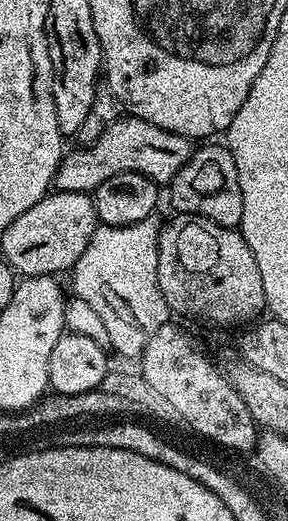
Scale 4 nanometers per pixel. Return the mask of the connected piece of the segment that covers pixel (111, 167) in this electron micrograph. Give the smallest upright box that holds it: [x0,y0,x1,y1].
[53,117,192,193]

